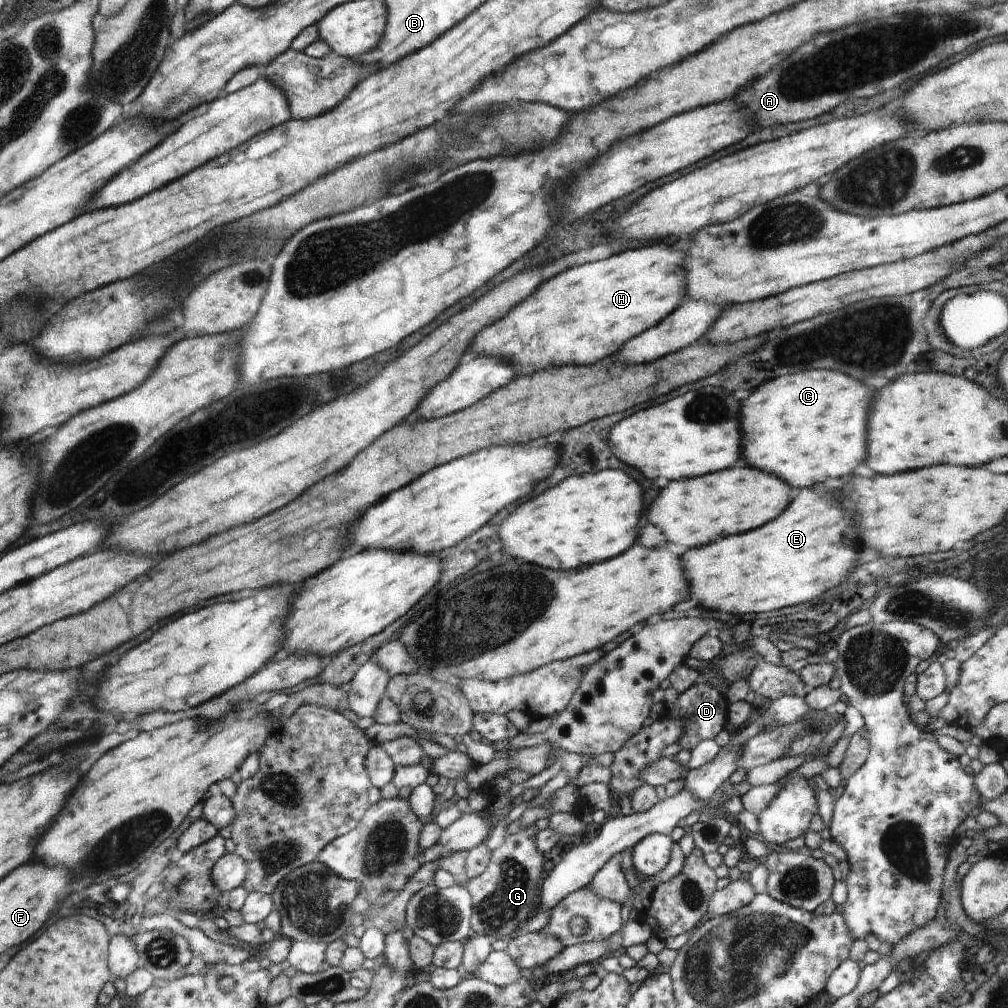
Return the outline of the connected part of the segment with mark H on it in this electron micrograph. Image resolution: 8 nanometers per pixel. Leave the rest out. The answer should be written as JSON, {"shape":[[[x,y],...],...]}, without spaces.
{"shape":[[[648,242],[648,246],[624,250],[608,260],[598,260],[582,266],[568,268],[545,280],[540,288],[524,302],[508,310],[500,320],[486,326],[469,348],[470,355],[488,354],[504,358],[514,364],[516,375],[531,374],[550,366],[594,365],[618,352],[630,338],[657,326],[666,316],[677,310],[686,295],[686,254],[670,246]]]}

